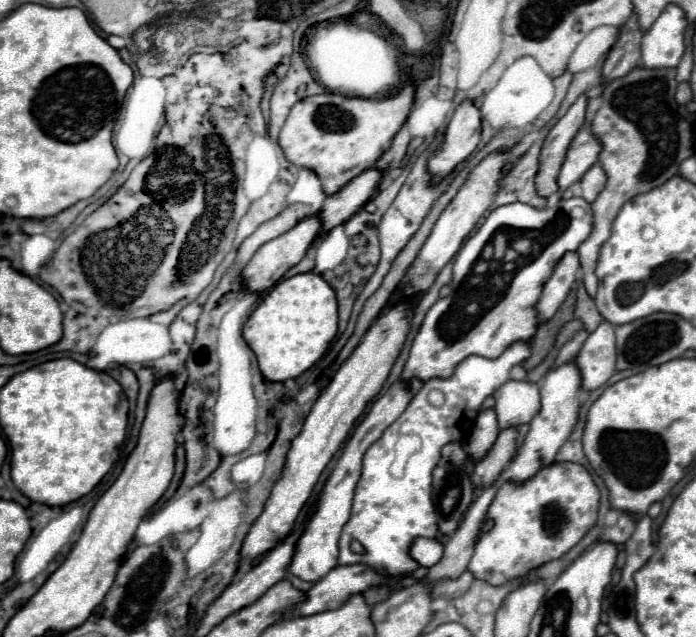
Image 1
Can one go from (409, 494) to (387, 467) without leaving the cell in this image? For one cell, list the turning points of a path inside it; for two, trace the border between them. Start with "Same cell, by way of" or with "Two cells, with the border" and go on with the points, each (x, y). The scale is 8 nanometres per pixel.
Same cell, by way of (388, 490)

